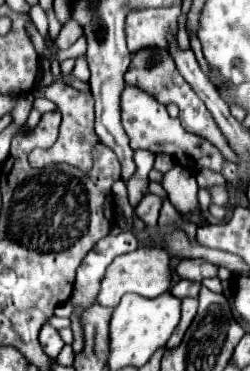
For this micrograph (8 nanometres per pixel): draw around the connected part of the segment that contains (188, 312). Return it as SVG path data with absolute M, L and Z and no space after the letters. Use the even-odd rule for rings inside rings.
M186 298L186 300L182 300L182 320L180 320L180 324L176 326L176 330L174 330L172 338L168 340L168 344L166 344L166 350L170 350L170 348L176 348L176 346L182 342L182 336L184 336L184 332L188 330L188 326L190 326L192 318L196 316L196 308L198 308L198 300L196 300L196 298Z

